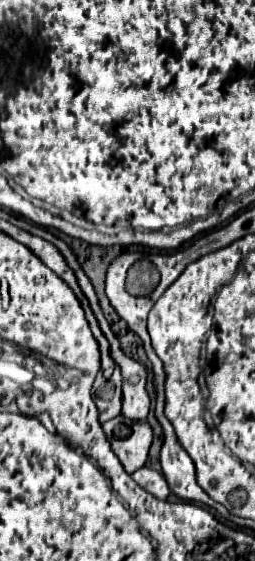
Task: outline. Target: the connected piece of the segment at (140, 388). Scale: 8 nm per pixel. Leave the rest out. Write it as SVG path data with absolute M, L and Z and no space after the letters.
M101 317L99 319L101 323L101 329L105 333L105 337L109 339L111 343L111 349L113 349L113 359L117 359L117 365L121 367L123 371L123 409L121 413L133 421L145 420L149 415L149 407L151 407L151 399L147 395L147 389L145 389L145 383L147 383L147 367L139 361L133 361L131 357L127 357L121 349L121 343L119 343L119 337L113 333L111 329L111 323Z

